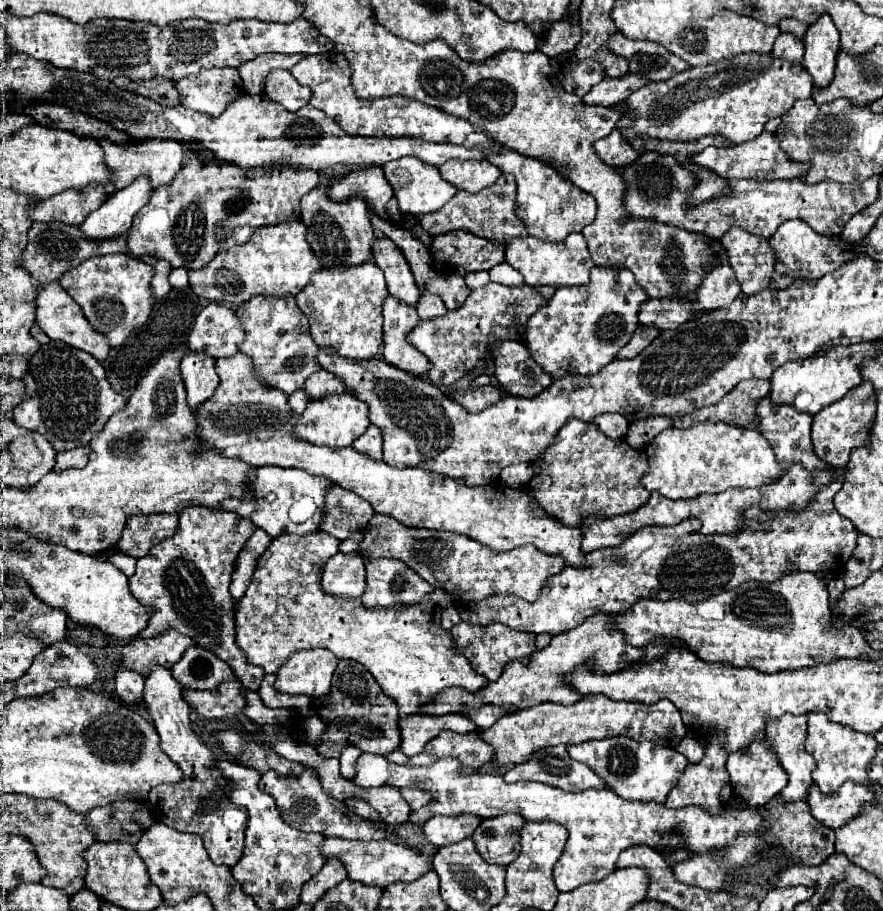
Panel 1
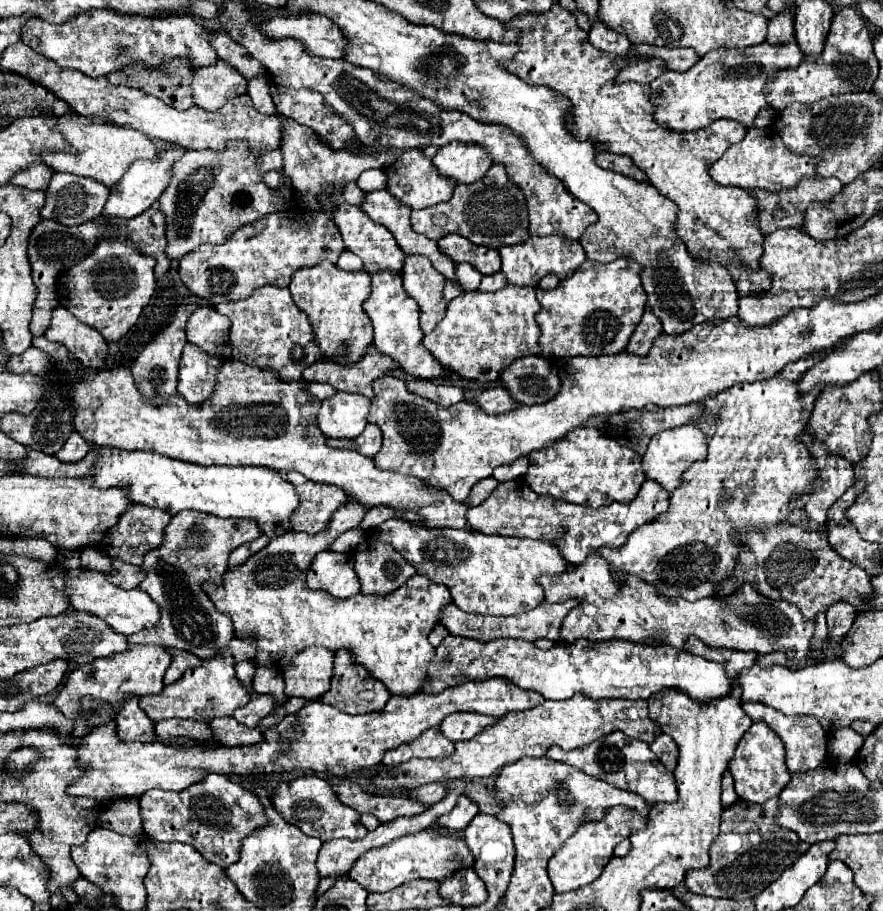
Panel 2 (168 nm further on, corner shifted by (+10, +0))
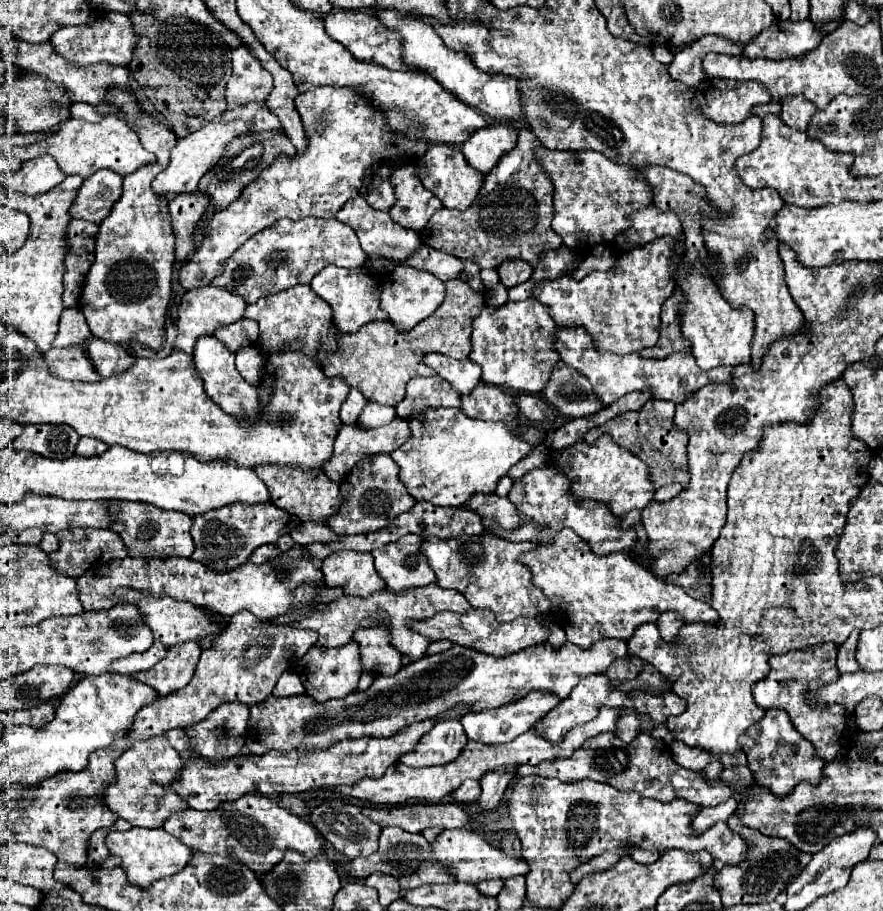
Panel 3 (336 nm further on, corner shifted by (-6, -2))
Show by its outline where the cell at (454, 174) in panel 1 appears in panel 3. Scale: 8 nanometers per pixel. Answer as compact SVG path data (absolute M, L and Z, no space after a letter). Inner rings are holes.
M494 123L484 129L478 129L462 145L462 153L474 169L488 175L492 167L500 161L500 157L514 149L516 141L518 141L516 127L512 127L510 123Z

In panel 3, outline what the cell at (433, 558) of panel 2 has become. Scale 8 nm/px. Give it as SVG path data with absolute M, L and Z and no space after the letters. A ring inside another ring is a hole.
M488 533L448 541L426 539L422 543L422 553L436 573L436 583L444 589L460 591L474 609L490 609L500 623L516 617L538 617L550 611L548 597L532 585L528 567L518 563L518 555L530 549L534 549L532 543L510 543Z

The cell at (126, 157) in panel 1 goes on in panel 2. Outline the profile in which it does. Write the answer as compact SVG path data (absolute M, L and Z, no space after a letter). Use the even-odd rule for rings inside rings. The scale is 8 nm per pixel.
M66 115L60 117L56 123L56 129L66 137L66 141L78 151L78 155L70 153L52 153L52 151L42 151L44 161L54 169L54 171L64 171L72 175L82 175L96 179L104 183L106 187L112 187L114 183L120 181L120 177L126 173L132 161L140 157L158 157L160 151L156 149L154 141L146 137L144 133L128 127L108 127L102 119L88 119L80 115Z

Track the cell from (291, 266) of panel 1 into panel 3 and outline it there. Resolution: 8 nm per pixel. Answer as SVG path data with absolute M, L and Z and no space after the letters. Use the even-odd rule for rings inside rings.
M304 217L298 221L282 219L276 227L268 227L256 237L248 239L224 265L222 275L218 275L212 285L232 291L244 297L248 303L256 303L260 297L274 295L298 283L310 283L316 273L326 265L338 267L362 267L366 263L366 253L362 251L354 231L340 223L338 219L316 219Z

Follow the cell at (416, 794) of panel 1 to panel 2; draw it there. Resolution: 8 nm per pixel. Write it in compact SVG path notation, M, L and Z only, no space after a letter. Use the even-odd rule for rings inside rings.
M426 783L422 787L414 787L412 791L408 791L408 797L414 801L420 801L424 805L434 805L438 803L442 797L446 795L446 787L444 783Z

